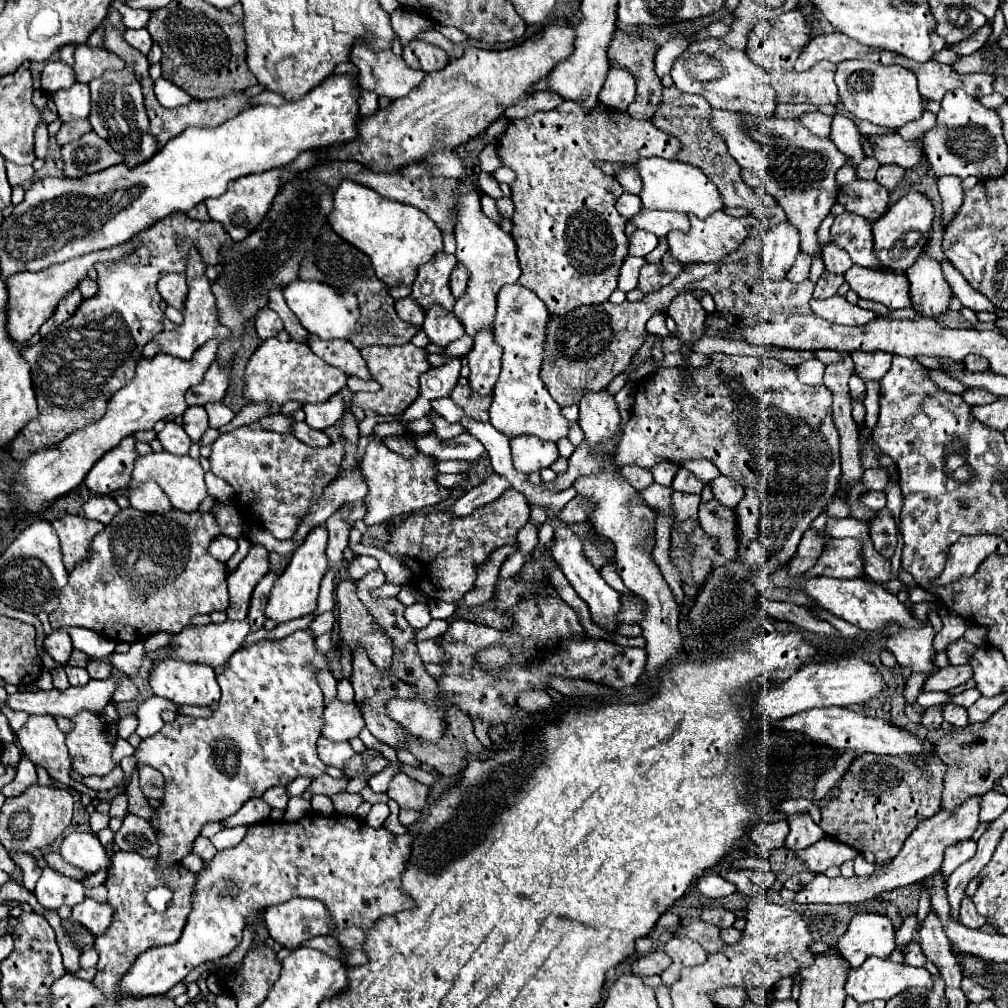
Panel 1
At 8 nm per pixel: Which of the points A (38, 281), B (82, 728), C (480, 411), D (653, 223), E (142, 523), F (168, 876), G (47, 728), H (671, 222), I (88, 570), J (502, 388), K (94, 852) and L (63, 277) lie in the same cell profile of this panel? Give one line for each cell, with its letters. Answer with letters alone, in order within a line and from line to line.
A L
B
C
D H
E I
F
G
J
K

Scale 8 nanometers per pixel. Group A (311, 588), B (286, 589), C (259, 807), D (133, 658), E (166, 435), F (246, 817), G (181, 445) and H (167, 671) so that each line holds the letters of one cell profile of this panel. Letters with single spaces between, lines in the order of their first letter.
A B
C F
D
E G
H

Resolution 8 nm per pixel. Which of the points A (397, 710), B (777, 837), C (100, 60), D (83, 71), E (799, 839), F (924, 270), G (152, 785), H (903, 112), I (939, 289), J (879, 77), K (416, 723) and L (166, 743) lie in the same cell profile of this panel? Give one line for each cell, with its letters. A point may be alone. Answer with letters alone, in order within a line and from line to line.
A K
B
C D
E
F I
G
H J
L

